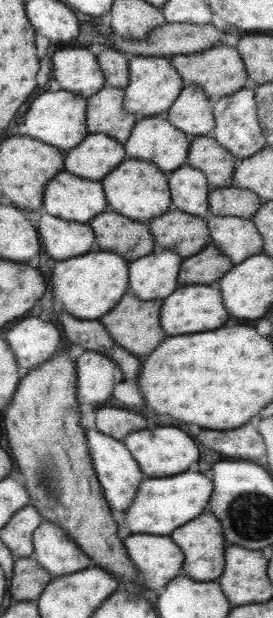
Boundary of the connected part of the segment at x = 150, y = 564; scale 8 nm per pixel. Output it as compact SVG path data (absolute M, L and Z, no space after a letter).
M130 534L123 545L137 571L144 575L147 589L159 589L160 592L181 569L183 553L169 537Z

